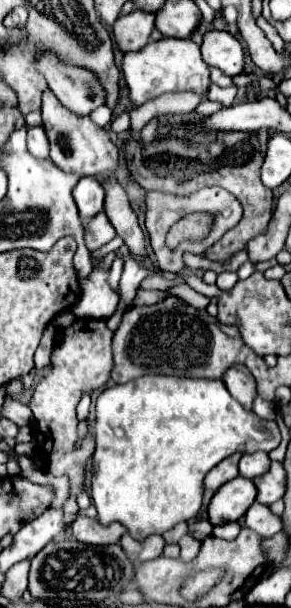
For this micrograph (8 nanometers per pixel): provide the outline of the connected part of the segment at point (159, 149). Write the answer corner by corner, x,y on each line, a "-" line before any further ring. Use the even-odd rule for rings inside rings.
174,128
166,140
154,140
150,146
142,146
140,140
132,140
126,146
128,170
144,190
162,190
176,196
188,196
206,186
220,186
238,198
244,208
240,224
226,232
222,240
218,240
212,250
206,252
206,258
216,262
224,262
238,250
244,250
254,236
266,230
272,218
274,194
260,180
260,166
264,162
264,154
266,144
262,144
258,136
248,136
240,132
202,134
186,132
184,128

